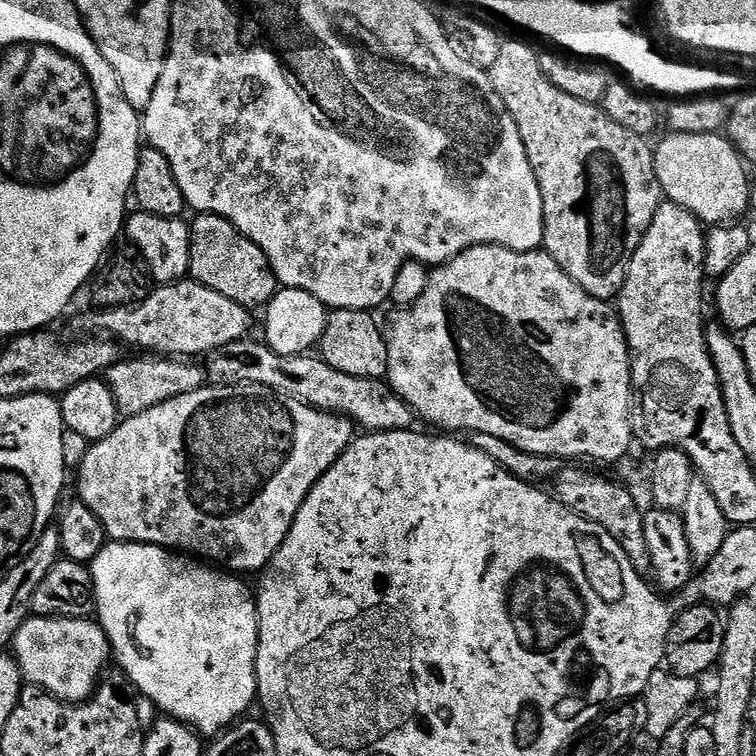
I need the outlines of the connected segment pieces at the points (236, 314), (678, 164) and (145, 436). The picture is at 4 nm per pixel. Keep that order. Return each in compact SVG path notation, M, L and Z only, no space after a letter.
M185 278L153 287L139 302L133 302L125 307L92 310L84 320L84 328L88 331L85 333L103 334L124 346L129 344L132 348L145 348L143 351L148 354L159 354L164 358L200 358L213 352L218 346L245 339L251 333L248 331L252 328L252 316L253 313L249 309L223 294L218 294L218 290L210 290L197 280Z
M673 132L666 136L654 148L661 193L671 203L690 210L705 225L739 221L752 200L752 188L748 185L749 169L731 140L714 132Z
M225 384L223 386L205 386L188 394L182 394L181 396L170 398L166 402L162 402L150 410L142 410L142 414L134 414L133 416L121 419L108 437L95 441L95 443L89 447L84 460L80 461L78 465L80 477L76 480L76 488L80 491L77 493L78 498L82 503L86 506L90 506L90 510L94 510L94 514L98 514L98 522L102 522L104 535L109 541L131 542L134 544L157 544L159 548L175 550L180 554L191 554L193 557L199 558L201 561L211 562L213 565L219 566L221 569L227 570L232 574L245 574L244 572L259 574L264 571L266 565L268 565L268 563L270 563L274 558L276 551L278 551L282 546L282 542L286 538L288 531L292 529L294 518L298 514L298 510L302 506L302 502L310 494L310 490L322 479L322 477L324 477L324 473L330 470L332 463L334 463L334 461L336 461L336 459L348 449L348 445L352 443L353 439L354 425L348 417L338 416L335 412L324 412L321 408L315 408L309 404L303 404L301 400L296 400L292 396L285 396L283 392L276 392L273 388L267 388L261 384Z

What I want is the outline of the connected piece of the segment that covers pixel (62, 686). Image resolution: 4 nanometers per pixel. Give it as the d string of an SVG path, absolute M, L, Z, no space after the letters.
M29 615L10 645L20 675L29 685L57 700L83 702L96 691L104 667L110 664L108 636L95 619L79 616Z

